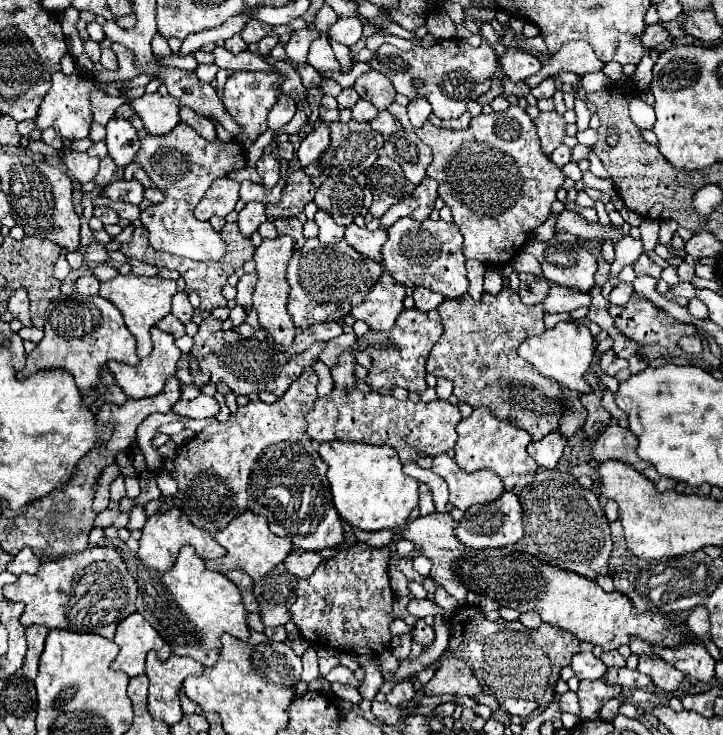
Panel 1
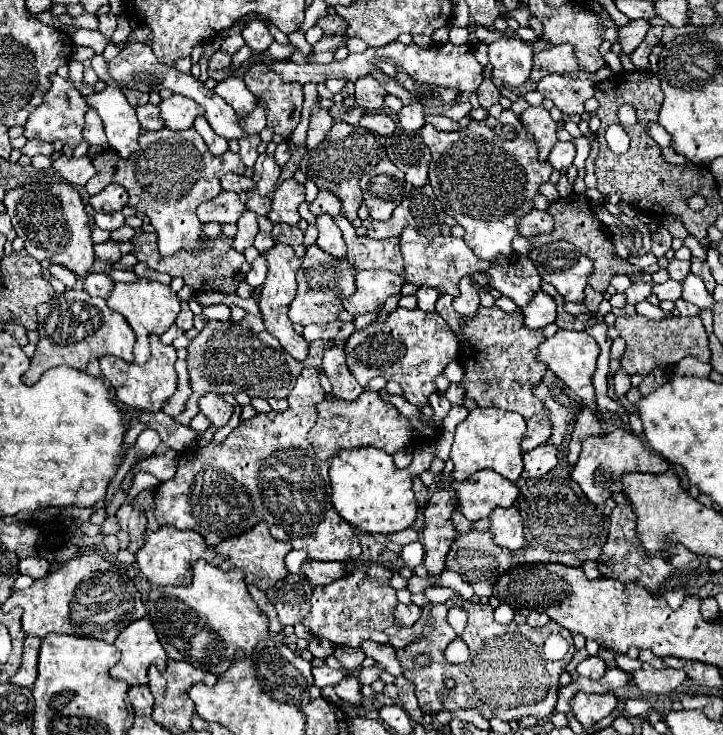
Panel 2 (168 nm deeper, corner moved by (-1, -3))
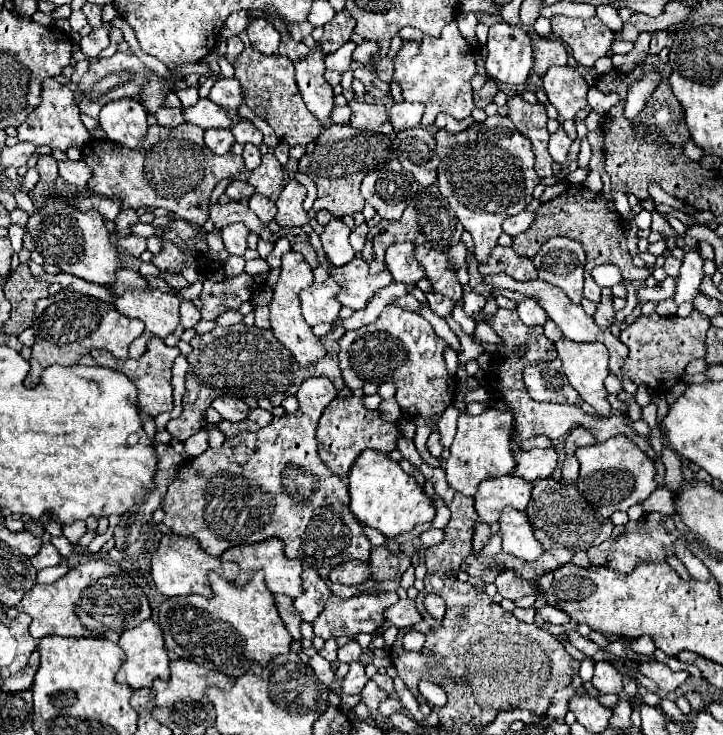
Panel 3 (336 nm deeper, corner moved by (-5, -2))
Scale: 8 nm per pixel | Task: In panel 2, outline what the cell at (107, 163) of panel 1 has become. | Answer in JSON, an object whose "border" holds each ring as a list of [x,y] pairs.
{"border":[[[166,127],[156,133],[142,133],[140,151],[130,155],[130,159],[122,159],[120,155],[114,155],[114,151],[104,149],[92,163],[96,167],[96,175],[86,183],[88,195],[98,195],[110,183],[122,185],[128,193],[128,207],[144,211],[154,225],[158,233],[158,249],[164,257],[180,249],[194,249],[202,243],[200,239],[204,233],[202,223],[196,217],[196,207],[214,199],[222,191],[222,175],[240,175],[246,171],[240,157],[232,151],[218,157],[212,155],[196,129],[170,131]]]}

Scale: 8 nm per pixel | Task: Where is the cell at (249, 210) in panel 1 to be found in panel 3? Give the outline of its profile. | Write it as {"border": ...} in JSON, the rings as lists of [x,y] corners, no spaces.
{"border":[[[238,222],[238,224],[230,224],[226,228],[222,228],[222,240],[224,240],[224,246],[228,250],[228,254],[234,254],[234,256],[242,256],[244,250],[248,248],[246,246],[246,236],[250,234],[250,230]]]}

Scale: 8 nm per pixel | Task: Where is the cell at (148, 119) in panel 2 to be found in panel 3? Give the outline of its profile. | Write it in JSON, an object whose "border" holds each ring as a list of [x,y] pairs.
{"border":[[[162,106],[158,112],[154,112],[154,116],[156,116],[156,122],[158,122],[160,126],[166,126],[166,128],[168,128],[168,126],[178,126],[178,124],[184,122],[180,108]]]}

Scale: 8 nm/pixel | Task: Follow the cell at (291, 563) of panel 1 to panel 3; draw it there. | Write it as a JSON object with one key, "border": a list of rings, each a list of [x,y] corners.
{"border":[[[346,562],[346,564],[334,566],[328,574],[328,580],[340,582],[340,584],[362,584],[370,574],[372,572],[368,562]]]}

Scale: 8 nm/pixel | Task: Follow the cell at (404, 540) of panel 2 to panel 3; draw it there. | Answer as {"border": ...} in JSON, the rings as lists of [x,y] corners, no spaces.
{"border":[[[434,528],[420,534],[420,540],[422,540],[422,546],[424,546],[424,548],[438,544],[442,538],[444,538],[444,532],[442,532],[442,530],[434,530]]]}

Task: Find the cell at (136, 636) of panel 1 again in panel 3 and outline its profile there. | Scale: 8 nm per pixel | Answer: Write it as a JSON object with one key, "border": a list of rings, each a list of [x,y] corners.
{"border":[[[144,620],[140,626],[126,630],[118,644],[126,652],[126,660],[116,674],[116,682],[132,688],[150,688],[154,678],[168,678],[168,652],[162,630],[152,620]]]}

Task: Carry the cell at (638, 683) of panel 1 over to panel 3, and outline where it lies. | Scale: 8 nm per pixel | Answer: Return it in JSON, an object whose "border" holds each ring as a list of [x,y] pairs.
{"border":[[[566,686],[566,688],[558,690],[554,694],[554,698],[552,698],[552,704],[550,704],[546,716],[550,716],[550,718],[564,718],[566,716],[566,708],[568,708],[568,700],[574,694],[578,694],[578,690],[574,686]]]}

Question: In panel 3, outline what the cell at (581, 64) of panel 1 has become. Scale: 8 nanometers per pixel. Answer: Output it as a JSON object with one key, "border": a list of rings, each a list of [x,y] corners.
{"border":[[[534,38],[534,72],[544,74],[550,66],[566,66],[568,52],[558,38]]]}

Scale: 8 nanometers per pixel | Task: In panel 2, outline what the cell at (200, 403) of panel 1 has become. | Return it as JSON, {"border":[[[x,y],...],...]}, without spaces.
{"border":[[[208,393],[200,399],[200,411],[212,421],[214,427],[224,427],[224,425],[228,425],[230,417],[234,413],[234,407],[230,403],[226,403],[220,395]]]}

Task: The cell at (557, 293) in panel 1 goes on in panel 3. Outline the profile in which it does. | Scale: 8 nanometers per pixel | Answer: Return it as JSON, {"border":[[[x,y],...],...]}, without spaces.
{"border":[[[528,298],[522,300],[518,304],[518,316],[526,326],[544,326],[548,320],[548,314],[544,312],[544,308],[540,306],[540,302],[536,298]]]}

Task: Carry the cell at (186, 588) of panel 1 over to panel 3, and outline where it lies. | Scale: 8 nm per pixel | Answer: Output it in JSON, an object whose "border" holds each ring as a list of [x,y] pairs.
{"border":[[[258,570],[252,576],[252,580],[248,580],[244,586],[236,586],[234,582],[222,578],[216,572],[210,572],[208,578],[210,578],[210,588],[214,592],[212,598],[204,598],[204,596],[196,596],[196,594],[172,596],[172,598],[164,598],[164,602],[158,606],[158,624],[164,632],[166,648],[172,654],[176,654],[178,658],[192,660],[198,666],[204,666],[208,670],[216,670],[230,678],[238,678],[246,670],[250,670],[252,664],[264,666],[268,662],[268,658],[272,658],[274,654],[290,652],[292,636],[284,630],[284,624],[274,608],[274,596],[270,594],[270,590],[266,590],[262,570]]]}

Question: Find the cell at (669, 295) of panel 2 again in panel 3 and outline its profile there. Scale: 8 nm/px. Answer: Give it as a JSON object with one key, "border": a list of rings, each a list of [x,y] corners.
{"border":[[[668,276],[664,282],[660,282],[660,284],[658,284],[658,286],[654,286],[654,288],[650,288],[650,286],[640,288],[640,290],[638,290],[638,300],[660,302],[660,300],[672,298],[672,296],[674,296],[674,290],[676,290],[676,280]]]}

